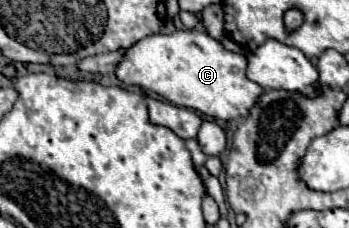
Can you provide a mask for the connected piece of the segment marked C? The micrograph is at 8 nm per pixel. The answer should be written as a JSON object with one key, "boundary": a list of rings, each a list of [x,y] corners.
{"boundary":[[[176,30],[172,34],[150,34],[134,42],[116,66],[116,78],[124,84],[156,92],[168,102],[198,110],[200,114],[234,120],[254,106],[262,88],[246,78],[246,58],[226,50],[218,40],[200,30]]]}

